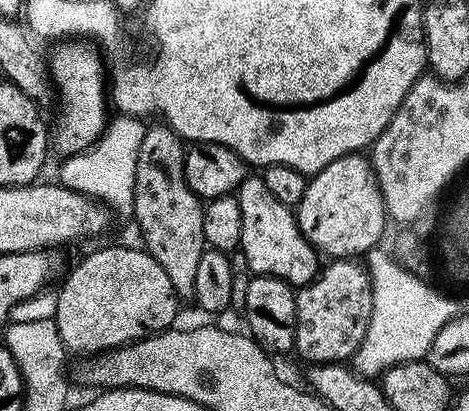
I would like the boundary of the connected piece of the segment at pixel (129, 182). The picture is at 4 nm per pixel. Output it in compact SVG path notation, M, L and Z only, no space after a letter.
M118 114L107 121L102 135L94 141L94 145L82 150L79 154L68 154L61 159L62 167L58 170L57 181L62 184L82 184L78 182L98 182L97 197L111 211L123 214L127 220L134 217L134 185L136 184L136 156L140 156L140 144L144 140L148 126L141 118L132 118L129 114Z

